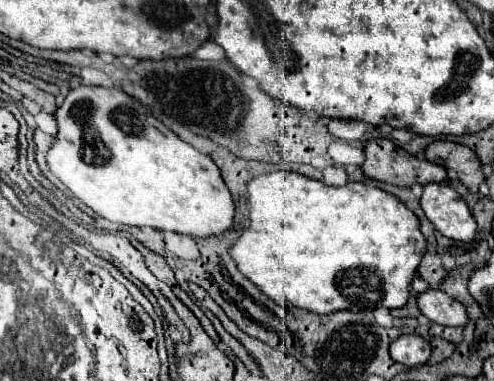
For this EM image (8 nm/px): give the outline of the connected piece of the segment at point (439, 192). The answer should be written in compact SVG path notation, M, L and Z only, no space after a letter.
M445 183L423 185L421 209L439 233L455 241L473 241L475 221L463 197Z

